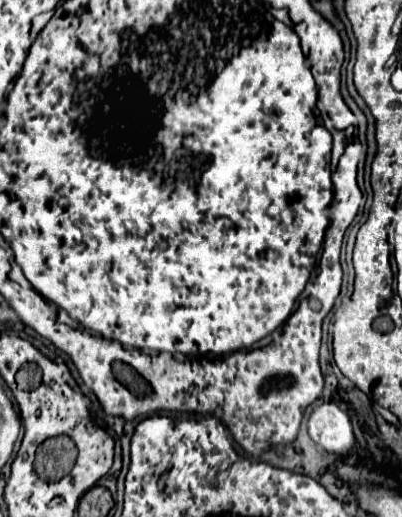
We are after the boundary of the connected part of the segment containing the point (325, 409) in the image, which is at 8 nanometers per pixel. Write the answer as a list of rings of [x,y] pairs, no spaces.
[[[321,403],[313,409],[309,435],[317,445],[335,455],[345,455],[355,443],[349,415],[335,403]]]

